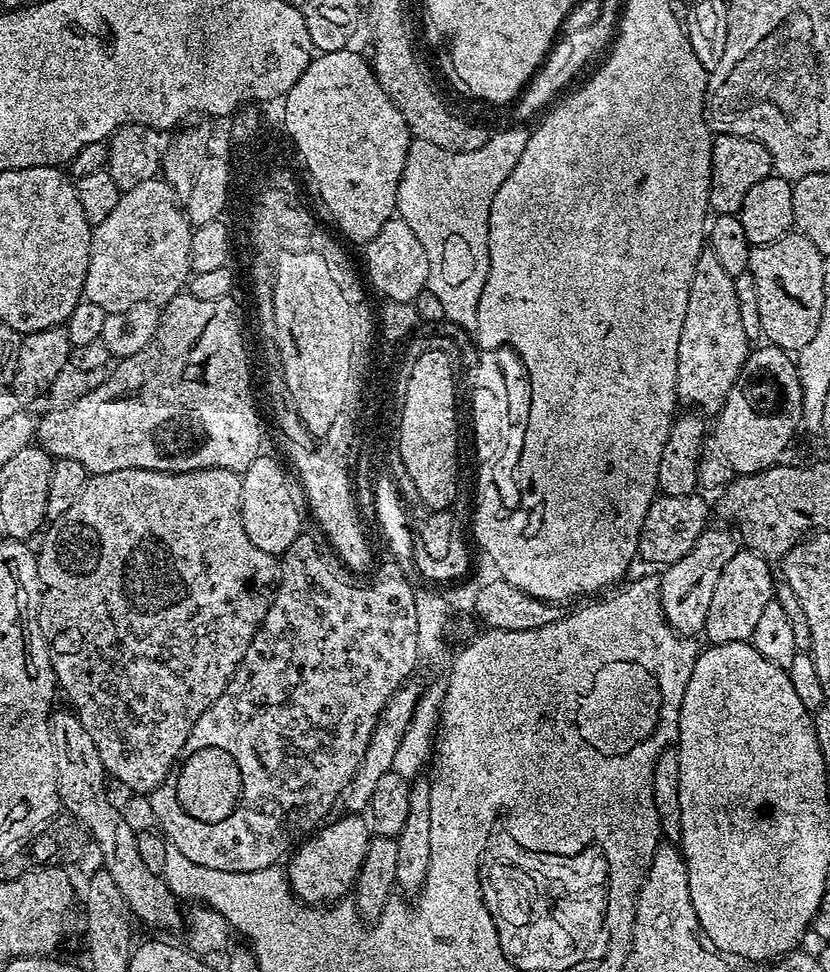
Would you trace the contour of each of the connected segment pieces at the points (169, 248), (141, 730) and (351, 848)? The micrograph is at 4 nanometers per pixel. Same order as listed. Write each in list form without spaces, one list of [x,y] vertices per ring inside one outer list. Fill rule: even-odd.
[[[153,178],[150,180],[139,180],[137,184],[131,185],[127,190],[121,191],[118,198],[118,204],[114,206],[114,210],[110,210],[110,214],[106,214],[106,218],[102,218],[102,222],[95,225],[92,229],[92,241],[90,242],[90,262],[86,270],[86,282],[84,283],[83,299],[90,302],[98,302],[98,306],[102,306],[105,310],[113,308],[124,308],[127,304],[134,302],[142,302],[143,300],[154,300],[157,302],[167,302],[172,297],[178,295],[180,291],[189,283],[190,273],[192,272],[192,254],[190,252],[190,244],[192,242],[193,225],[188,220],[188,214],[184,211],[178,195],[163,178]]]
[[[128,467],[128,468],[118,468],[118,469],[116,469],[116,470],[114,470],[114,471],[113,471],[113,472],[97,472],[97,473],[95,473],[95,474],[92,474],[92,475],[89,475],[89,478],[88,478],[88,480],[87,480],[87,481],[86,481],[86,483],[85,483],[85,484],[84,484],[84,489],[83,489],[83,490],[82,490],[82,494],[78,494],[78,498],[77,498],[77,499],[76,499],[76,501],[75,501],[75,502],[74,502],[74,506],[70,506],[70,510],[66,510],[66,514],[62,514],[62,515],[61,515],[61,516],[57,516],[57,517],[55,517],[55,519],[53,519],[53,520],[52,520],[52,521],[51,521],[51,523],[49,523],[49,524],[48,524],[48,525],[47,525],[47,528],[46,528],[46,531],[45,531],[45,532],[44,532],[44,533],[43,533],[43,536],[44,536],[44,535],[45,535],[45,536],[44,536],[44,541],[42,541],[42,542],[41,542],[41,544],[40,544],[40,548],[39,548],[39,547],[38,547],[38,551],[37,551],[37,552],[36,552],[36,569],[37,569],[37,570],[38,570],[38,574],[39,574],[39,575],[40,575],[40,629],[41,629],[41,630],[42,630],[42,634],[43,634],[43,635],[44,635],[44,637],[45,637],[45,638],[46,638],[46,646],[47,646],[47,647],[48,647],[48,653],[49,653],[49,654],[50,654],[50,662],[51,662],[51,663],[52,663],[52,669],[53,669],[53,670],[54,670],[54,674],[55,674],[55,675],[56,675],[56,683],[57,683],[57,685],[58,685],[58,688],[59,688],[59,691],[60,691],[60,692],[61,692],[61,693],[63,693],[63,695],[64,695],[64,692],[65,692],[65,694],[66,694],[66,695],[68,695],[68,696],[69,696],[69,698],[70,698],[70,699],[72,699],[72,704],[73,704],[73,705],[72,705],[72,704],[71,704],[71,707],[72,707],[72,708],[73,708],[73,709],[75,709],[75,711],[76,711],[76,712],[77,712],[77,713],[78,713],[78,715],[79,715],[79,717],[80,717],[80,720],[81,720],[81,722],[83,722],[83,724],[84,724],[84,725],[85,725],[85,726],[86,726],[86,728],[87,728],[87,729],[88,729],[88,730],[90,730],[90,734],[91,734],[91,735],[92,735],[92,737],[93,737],[93,738],[94,738],[94,742],[95,742],[95,743],[96,743],[96,745],[97,745],[97,746],[98,746],[98,754],[99,754],[99,755],[100,755],[100,757],[101,757],[101,758],[102,758],[102,762],[103,762],[103,763],[104,763],[104,770],[105,770],[105,773],[107,773],[107,775],[108,775],[108,776],[109,776],[109,777],[111,777],[111,779],[112,779],[112,776],[113,776],[113,778],[114,778],[114,779],[116,779],[116,780],[121,780],[121,782],[122,782],[122,783],[124,783],[124,784],[125,784],[125,786],[126,786],[126,787],[128,787],[128,788],[129,788],[129,790],[130,790],[130,791],[129,791],[129,793],[132,793],[132,794],[148,794],[148,793],[151,793],[151,792],[152,792],[152,791],[153,791],[153,790],[155,790],[155,788],[156,788],[156,787],[158,787],[158,786],[159,786],[159,785],[160,785],[160,784],[161,784],[161,783],[162,783],[162,782],[163,782],[163,781],[164,781],[164,780],[165,780],[165,779],[166,779],[166,777],[167,777],[167,776],[168,776],[168,773],[169,773],[169,772],[171,772],[171,771],[172,771],[172,769],[173,769],[173,767],[174,767],[174,765],[175,765],[175,764],[176,764],[176,763],[177,763],[177,760],[178,760],[178,757],[179,757],[179,755],[180,755],[180,751],[181,751],[181,750],[182,750],[182,746],[186,746],[186,738],[190,738],[190,734],[191,734],[191,733],[192,733],[192,731],[193,731],[193,730],[194,730],[194,726],[195,726],[195,725],[196,725],[196,723],[197,723],[197,722],[198,722],[198,718],[202,718],[202,714],[203,714],[203,713],[204,713],[204,711],[206,711],[206,709],[208,709],[208,707],[209,707],[209,706],[210,706],[210,705],[211,705],[211,704],[212,704],[212,703],[214,703],[214,702],[215,702],[215,701],[216,701],[216,700],[217,700],[217,698],[218,698],[218,697],[219,697],[219,696],[220,696],[220,695],[221,695],[221,694],[222,694],[222,693],[223,693],[223,692],[224,692],[224,691],[225,691],[225,690],[226,690],[226,686],[227,686],[227,685],[228,685],[228,684],[229,684],[229,682],[230,682],[230,681],[232,681],[232,675],[233,675],[233,674],[234,674],[234,673],[236,673],[236,668],[237,668],[237,666],[238,666],[238,665],[239,665],[239,664],[240,664],[240,663],[241,663],[241,662],[242,662],[242,658],[243,658],[243,657],[244,657],[244,655],[245,655],[245,654],[246,654],[246,650],[247,650],[247,649],[248,649],[248,647],[249,647],[249,646],[250,646],[250,642],[251,642],[251,641],[252,641],[252,639],[253,639],[253,638],[254,638],[254,634],[255,634],[255,633],[256,633],[256,631],[257,631],[257,630],[259,630],[259,628],[260,628],[260,623],[262,623],[262,621],[263,621],[263,620],[264,620],[264,619],[265,619],[265,618],[266,618],[266,614],[267,614],[267,613],[268,613],[268,608],[269,608],[269,607],[270,607],[270,605],[271,605],[271,604],[272,604],[272,597],[273,597],[273,595],[274,595],[274,593],[275,593],[275,591],[276,591],[276,585],[277,585],[277,583],[278,583],[278,577],[279,577],[279,576],[280,576],[280,565],[281,565],[281,561],[280,561],[280,560],[279,560],[279,559],[277,559],[277,557],[276,557],[276,556],[275,556],[275,555],[273,555],[273,553],[270,553],[270,552],[267,552],[267,551],[266,551],[266,550],[264,550],[264,549],[263,549],[263,548],[262,548],[262,546],[256,546],[256,545],[255,545],[255,544],[254,544],[254,542],[253,542],[253,541],[252,541],[252,538],[251,538],[251,536],[250,536],[250,534],[248,534],[248,533],[247,533],[247,532],[246,532],[246,526],[245,526],[245,525],[244,525],[244,522],[243,522],[243,516],[242,516],[242,482],[241,482],[241,481],[240,481],[240,478],[241,478],[241,473],[238,473],[238,472],[235,472],[235,470],[234,470],[234,469],[232,469],[232,468],[227,468],[227,467],[201,467],[201,468],[197,468],[197,469],[195,469],[195,470],[176,470],[176,471],[172,471],[172,470],[161,470],[161,469],[158,469],[158,468],[151,468],[151,467]]]
[[[344,814],[341,820],[336,820],[333,824],[325,823],[317,827],[291,853],[290,872],[293,877],[300,876],[301,889],[299,888],[299,891],[301,893],[308,892],[310,897],[316,899],[313,900],[316,902],[332,902],[339,897],[336,896],[339,892],[351,893],[353,891],[356,881],[360,878],[360,871],[368,854],[368,846],[374,839],[373,829],[369,821],[367,824],[363,820],[364,818],[360,814]]]

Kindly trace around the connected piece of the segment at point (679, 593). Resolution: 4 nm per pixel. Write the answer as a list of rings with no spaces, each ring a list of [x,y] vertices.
[[[710,526],[704,531],[702,538],[694,545],[690,554],[686,554],[675,560],[673,564],[667,565],[662,591],[669,617],[674,620],[676,618],[677,625],[685,624],[685,626],[680,626],[685,629],[690,628],[689,631],[695,632],[694,630],[707,622],[711,612],[713,615],[718,604],[720,583],[726,565],[734,559],[734,554],[738,554],[740,549],[745,547],[745,544],[746,540],[740,537],[738,529]]]

